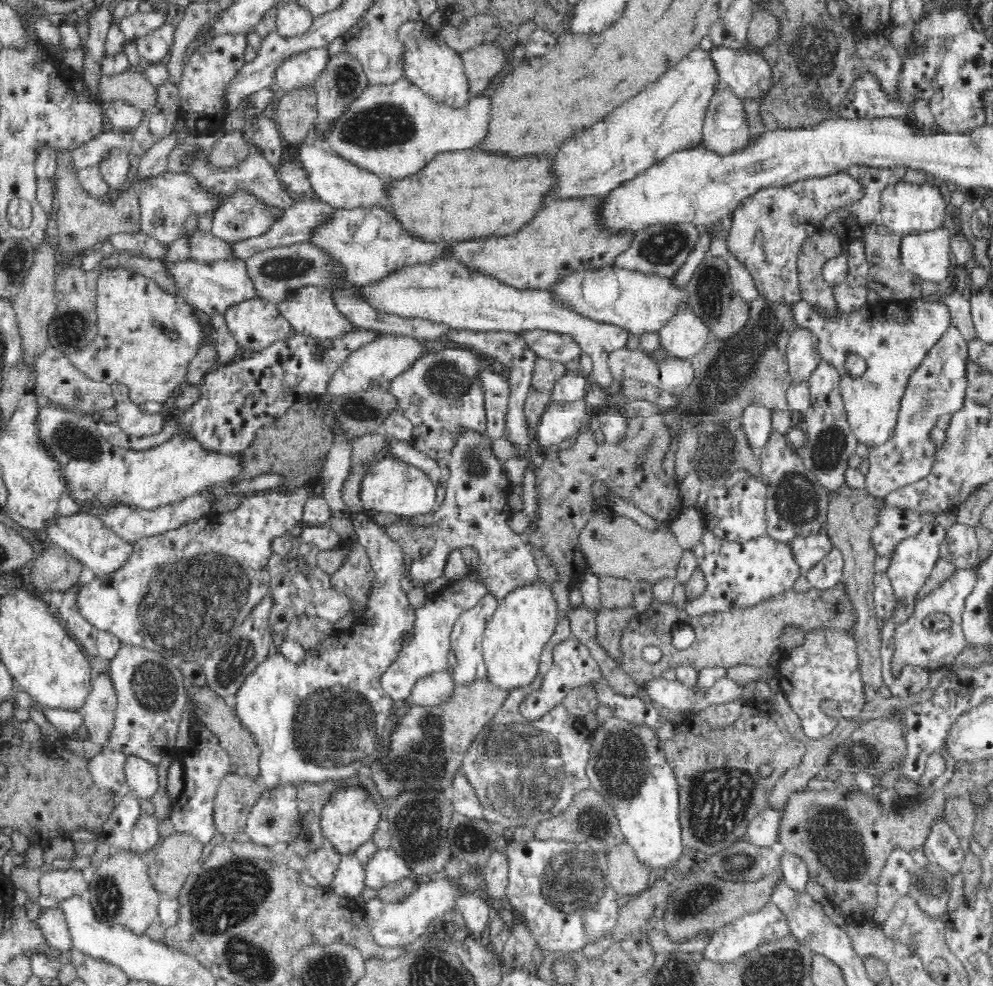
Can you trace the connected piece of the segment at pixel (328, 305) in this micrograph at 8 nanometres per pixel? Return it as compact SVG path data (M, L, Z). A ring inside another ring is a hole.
M310 286L310 288L300 287L300 290L296 290L287 302L278 306L281 314L294 325L294 330L300 334L324 340L336 340L336 338L344 338L348 334L356 334L356 332L361 331L358 323L354 323L338 309L332 293L323 288L314 286Z

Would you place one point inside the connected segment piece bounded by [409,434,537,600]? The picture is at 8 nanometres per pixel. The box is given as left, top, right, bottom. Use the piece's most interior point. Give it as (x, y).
(473, 514)

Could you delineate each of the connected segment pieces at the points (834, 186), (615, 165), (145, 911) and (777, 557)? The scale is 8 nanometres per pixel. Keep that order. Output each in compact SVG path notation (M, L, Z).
M848 170L782 187L760 188L740 201L732 214L728 256L750 273L762 302L792 309L803 300L798 260L806 244L815 235L826 233L826 222L833 213L854 207L864 196L864 188Z
M700 46L694 47L654 82L626 99L626 104L610 112L604 122L590 126L564 144L566 150L558 152L562 156L562 166L557 168L561 188L554 199L606 197L668 156L700 146L708 106L722 87L712 52Z
M132 847L97 865L86 896L96 920L108 928L121 926L136 936L144 936L144 931L157 921L157 908L162 898L152 888L143 857Z
M705 532L693 551L697 562L696 569L702 575L705 587L698 600L684 607L690 618L760 604L792 589L794 581L801 573L787 543L778 542L768 534L760 535L742 545L718 540Z

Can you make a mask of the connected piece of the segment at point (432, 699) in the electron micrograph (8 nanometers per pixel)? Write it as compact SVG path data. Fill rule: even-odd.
M448 670L436 672L418 680L408 702L422 707L438 706L452 697L456 686Z

